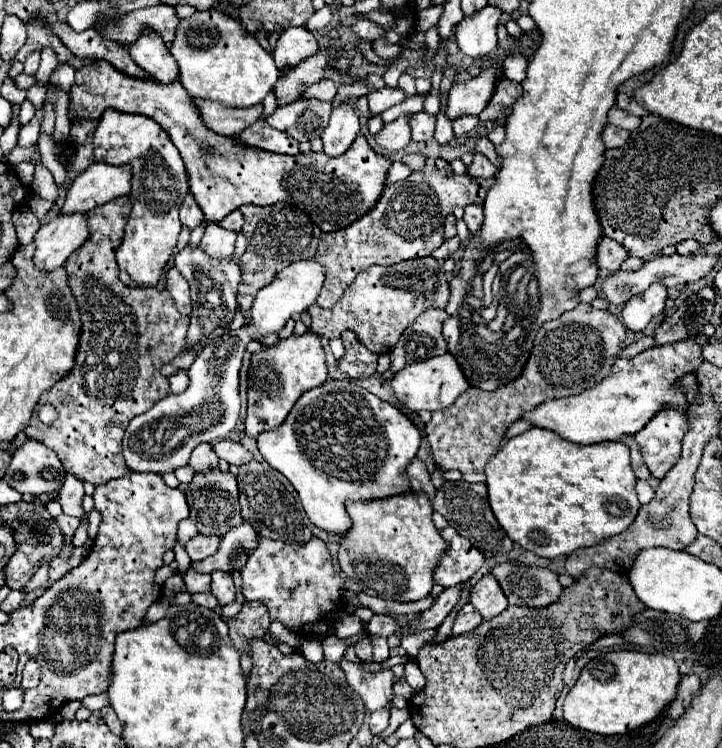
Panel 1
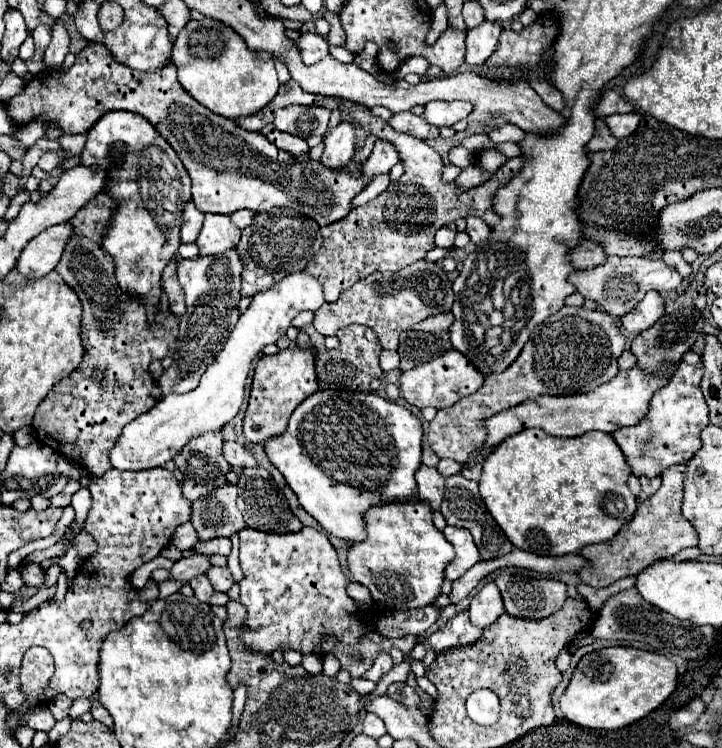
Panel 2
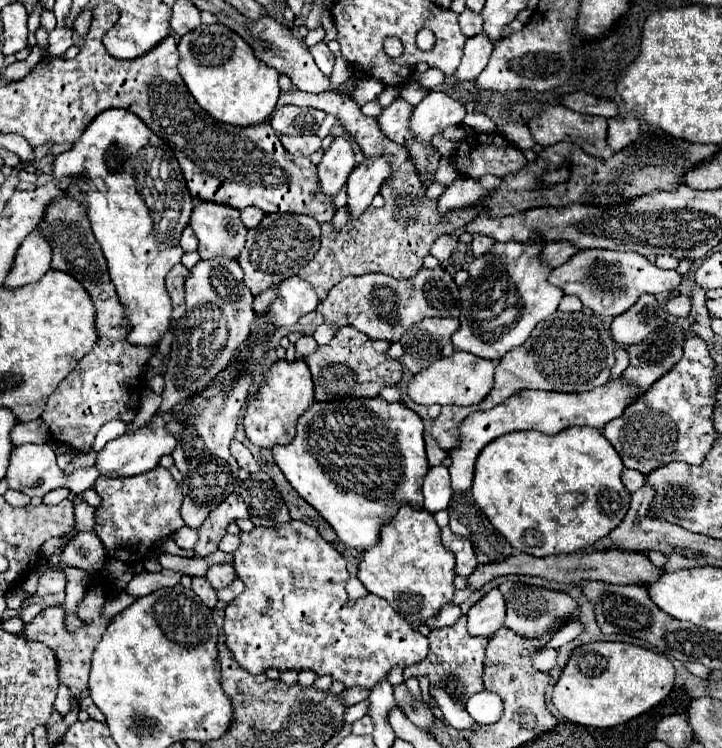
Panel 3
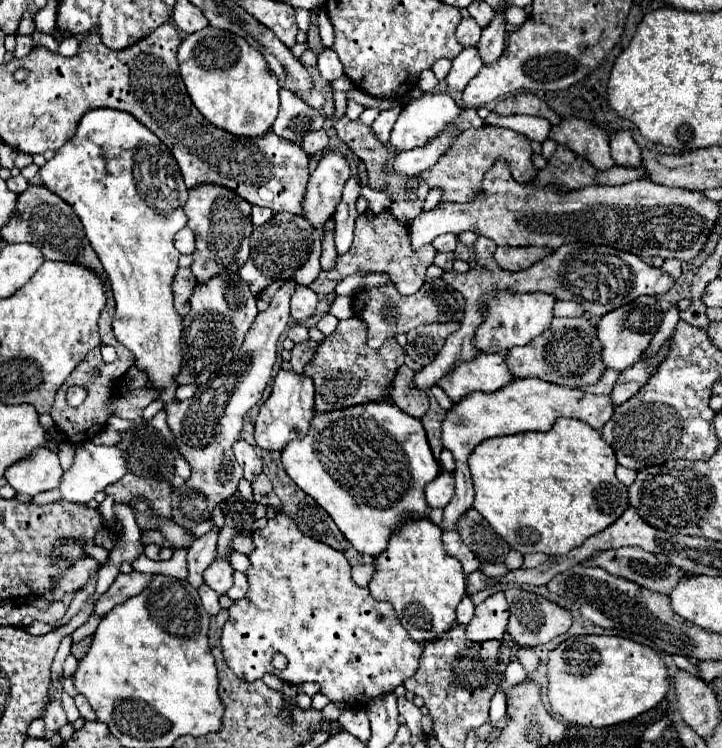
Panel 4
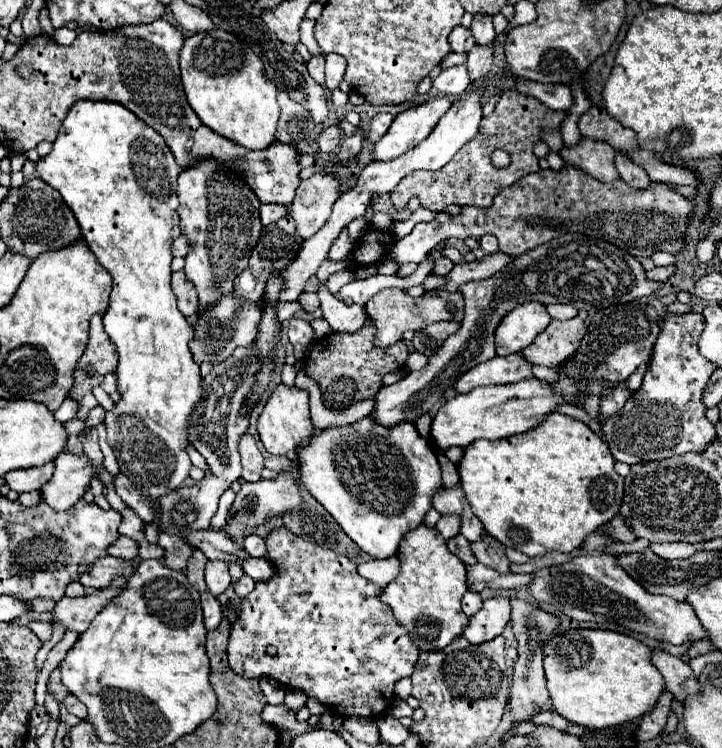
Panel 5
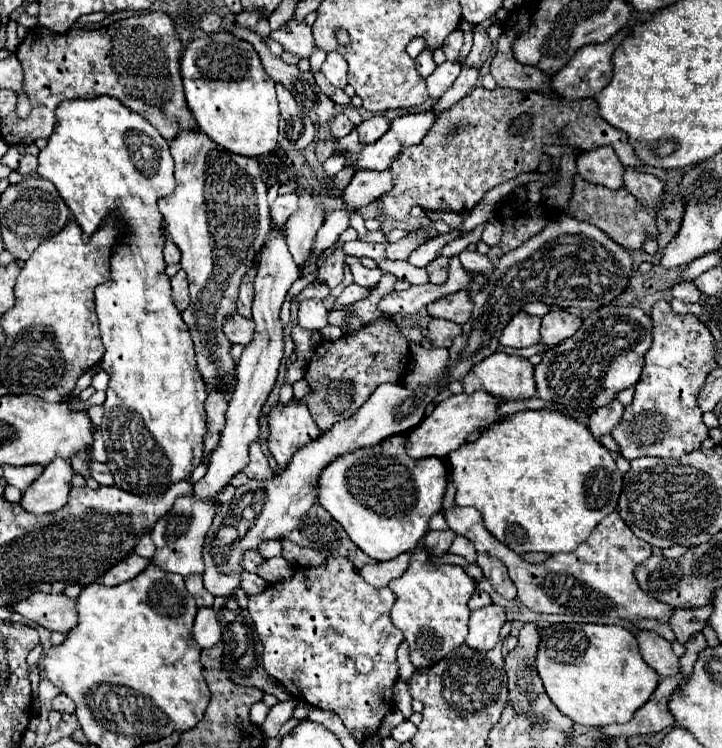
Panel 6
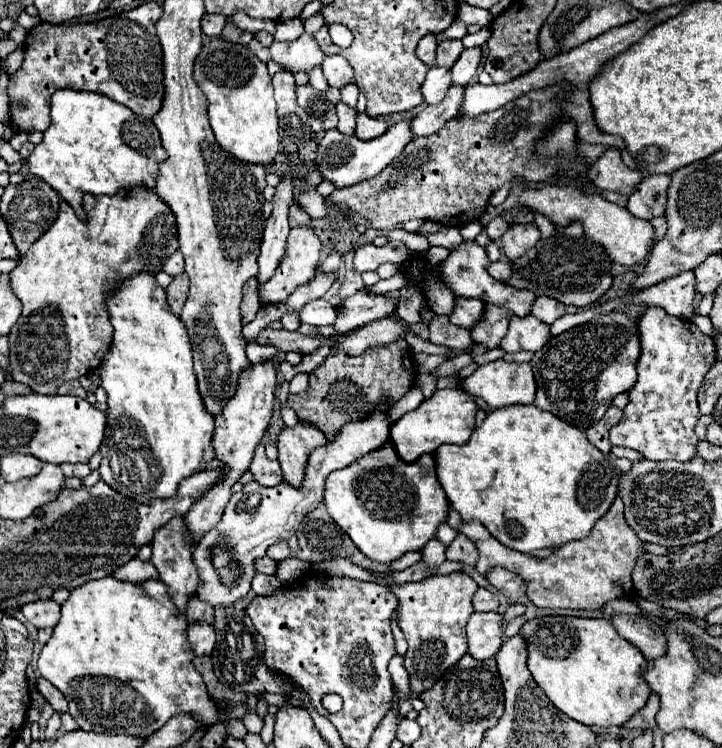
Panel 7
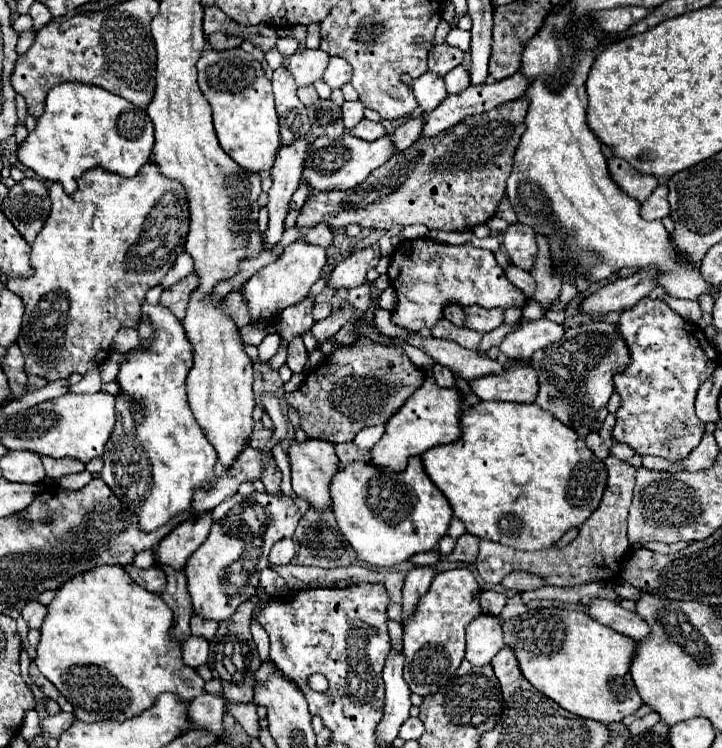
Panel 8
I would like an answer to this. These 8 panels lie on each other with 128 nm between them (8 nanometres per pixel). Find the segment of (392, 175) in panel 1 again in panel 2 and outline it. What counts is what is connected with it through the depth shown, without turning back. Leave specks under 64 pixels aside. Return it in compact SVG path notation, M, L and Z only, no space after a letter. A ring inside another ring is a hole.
M380 174L380 176L376 176L376 180L372 180L372 182L354 198L354 208L360 206L360 204L370 202L372 198L376 198L380 192L384 192L384 190L388 188L388 184L390 184L390 174Z

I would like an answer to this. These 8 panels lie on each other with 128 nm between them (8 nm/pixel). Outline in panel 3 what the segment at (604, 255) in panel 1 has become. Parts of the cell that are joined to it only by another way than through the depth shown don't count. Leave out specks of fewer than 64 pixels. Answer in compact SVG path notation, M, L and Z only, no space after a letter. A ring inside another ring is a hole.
M548 242L548 244L544 244L542 260L546 264L550 264L552 268L556 268L556 266L562 266L564 262L568 262L576 252L578 252L578 248L574 244L568 244L568 242Z

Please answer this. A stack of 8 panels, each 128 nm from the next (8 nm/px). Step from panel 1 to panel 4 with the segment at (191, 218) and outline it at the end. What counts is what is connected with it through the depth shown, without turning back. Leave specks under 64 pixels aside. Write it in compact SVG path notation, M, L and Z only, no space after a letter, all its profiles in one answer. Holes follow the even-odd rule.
M188 226L176 234L176 248L180 254L192 254L194 252L194 234Z

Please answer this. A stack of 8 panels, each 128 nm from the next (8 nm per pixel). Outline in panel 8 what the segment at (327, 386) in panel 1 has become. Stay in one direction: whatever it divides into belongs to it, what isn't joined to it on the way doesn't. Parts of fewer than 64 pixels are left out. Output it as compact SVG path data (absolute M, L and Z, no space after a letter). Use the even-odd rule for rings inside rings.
M414 456L400 474L374 464L352 462L334 474L330 496L332 514L340 532L356 554L372 566L390 568L406 562L414 554L434 550L452 520L452 508L446 496L428 478L418 456Z

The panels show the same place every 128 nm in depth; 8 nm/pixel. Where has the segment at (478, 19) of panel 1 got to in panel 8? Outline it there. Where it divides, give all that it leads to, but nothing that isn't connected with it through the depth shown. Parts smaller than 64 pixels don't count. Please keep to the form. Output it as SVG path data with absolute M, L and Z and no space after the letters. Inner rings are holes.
M426 72L424 76L420 76L414 82L414 96L418 100L418 106L424 112L430 112L430 110L438 108L448 96L446 86L444 86L444 78L436 76L434 72Z

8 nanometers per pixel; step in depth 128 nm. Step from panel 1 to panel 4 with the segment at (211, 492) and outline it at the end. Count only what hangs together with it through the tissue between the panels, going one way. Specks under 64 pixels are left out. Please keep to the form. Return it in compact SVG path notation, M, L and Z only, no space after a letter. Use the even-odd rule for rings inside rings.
M214 526L210 532L206 532L204 536L200 536L198 540L192 542L192 546L188 548L188 582L198 588L200 584L204 584L202 580L202 572L216 560L218 552L216 552L216 540L218 540L218 528Z

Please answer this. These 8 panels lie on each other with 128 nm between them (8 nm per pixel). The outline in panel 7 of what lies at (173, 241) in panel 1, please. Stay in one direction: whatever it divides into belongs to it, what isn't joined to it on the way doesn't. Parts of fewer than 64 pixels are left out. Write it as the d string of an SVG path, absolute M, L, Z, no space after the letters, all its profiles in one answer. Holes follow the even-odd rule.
M58 90L52 96L52 124L44 132L44 140L34 148L28 158L28 168L34 176L48 182L64 202L68 202L80 220L88 220L82 200L84 194L92 196L114 196L120 190L132 190L136 186L154 188L158 178L158 166L166 160L168 154L160 144L160 134L154 128L152 120L136 116L130 108L114 102L112 98L96 92L76 92L76 90ZM138 272L130 278L122 278L118 286L112 288L112 294L106 300L106 310L110 314L114 334L98 368L102 388L108 394L106 432L100 446L100 476L108 486L116 488L116 492L122 492L140 504L154 498L172 498L176 496L180 480L194 472L202 472L214 458L210 444L214 434L214 416L204 408L198 392L188 332L182 320L168 308L166 290L158 286L154 274L150 272Z

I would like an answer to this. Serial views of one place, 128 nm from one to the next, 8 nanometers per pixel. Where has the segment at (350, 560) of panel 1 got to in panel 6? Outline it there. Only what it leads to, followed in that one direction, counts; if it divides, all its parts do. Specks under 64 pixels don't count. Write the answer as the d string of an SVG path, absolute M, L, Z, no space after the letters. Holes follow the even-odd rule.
M416 548L410 558L410 566L404 576L392 580L388 588L396 594L392 606L392 622L406 636L410 646L410 660L416 668L424 668L442 660L452 648L464 644L468 634L468 600L476 590L474 580L454 564L432 564L428 548Z

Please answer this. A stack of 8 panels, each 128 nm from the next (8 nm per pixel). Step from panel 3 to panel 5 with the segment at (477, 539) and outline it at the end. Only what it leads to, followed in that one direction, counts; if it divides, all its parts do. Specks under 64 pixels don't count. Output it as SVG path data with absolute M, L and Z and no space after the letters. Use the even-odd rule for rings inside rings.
M486 534L486 536L482 536L480 540L470 542L470 546L472 546L472 552L474 552L476 560L482 562L484 566L490 566L492 570L502 572L502 574L510 572L510 568L508 568L510 562L508 562L508 558L506 558L504 544L500 544L496 538L492 538L492 536Z

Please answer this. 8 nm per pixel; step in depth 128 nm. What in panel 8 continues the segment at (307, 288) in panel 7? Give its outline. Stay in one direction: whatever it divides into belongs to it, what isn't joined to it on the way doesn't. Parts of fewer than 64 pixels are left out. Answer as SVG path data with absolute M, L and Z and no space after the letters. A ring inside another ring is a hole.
M306 296L304 300L300 300L294 306L288 306L276 320L276 330L284 340L292 340L294 336L304 334L306 330L312 328L314 320L312 320L312 306L314 306L314 298Z

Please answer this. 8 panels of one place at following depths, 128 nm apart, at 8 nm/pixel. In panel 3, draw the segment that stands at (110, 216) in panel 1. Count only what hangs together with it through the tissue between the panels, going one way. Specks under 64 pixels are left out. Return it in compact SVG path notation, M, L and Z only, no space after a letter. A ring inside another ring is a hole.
M62 196L56 200L44 220L38 226L38 232L44 232L52 244L52 268L70 274L76 278L92 296L96 316L94 326L98 340L94 348L76 364L76 368L60 382L56 392L48 398L42 420L50 430L50 440L66 444L78 452L88 454L98 430L110 420L132 422L140 410L140 398L146 388L142 376L148 360L158 352L158 346L140 346L130 344L126 338L132 326L126 320L124 308L118 300L116 288L108 276L106 258L98 240L92 234L86 206L74 198Z

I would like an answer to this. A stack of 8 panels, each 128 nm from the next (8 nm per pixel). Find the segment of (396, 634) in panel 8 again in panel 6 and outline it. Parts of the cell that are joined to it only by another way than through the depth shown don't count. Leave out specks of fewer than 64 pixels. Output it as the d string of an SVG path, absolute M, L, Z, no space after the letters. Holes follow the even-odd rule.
M398 680L396 686L394 686L394 702L396 702L396 708L402 712L402 716L408 720L412 716L412 696L408 692L408 684Z

